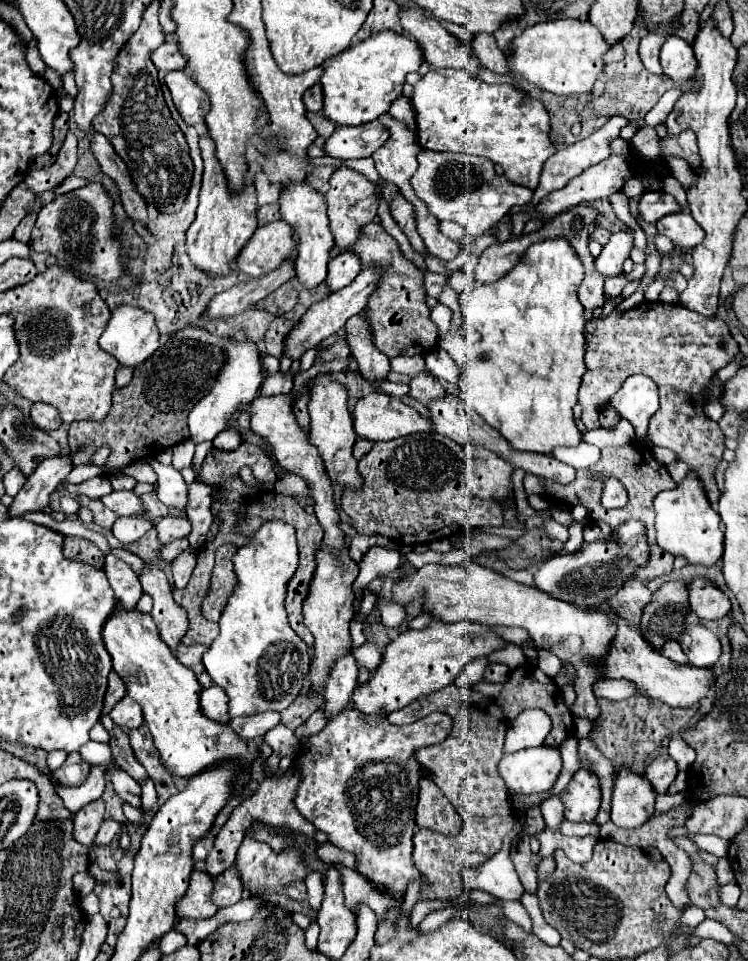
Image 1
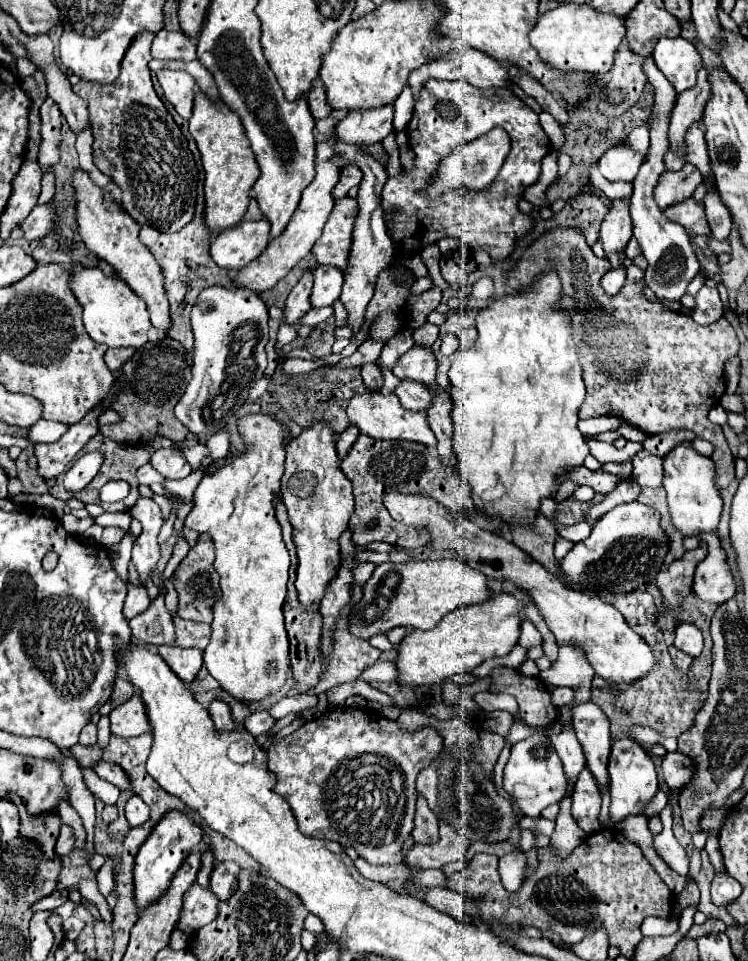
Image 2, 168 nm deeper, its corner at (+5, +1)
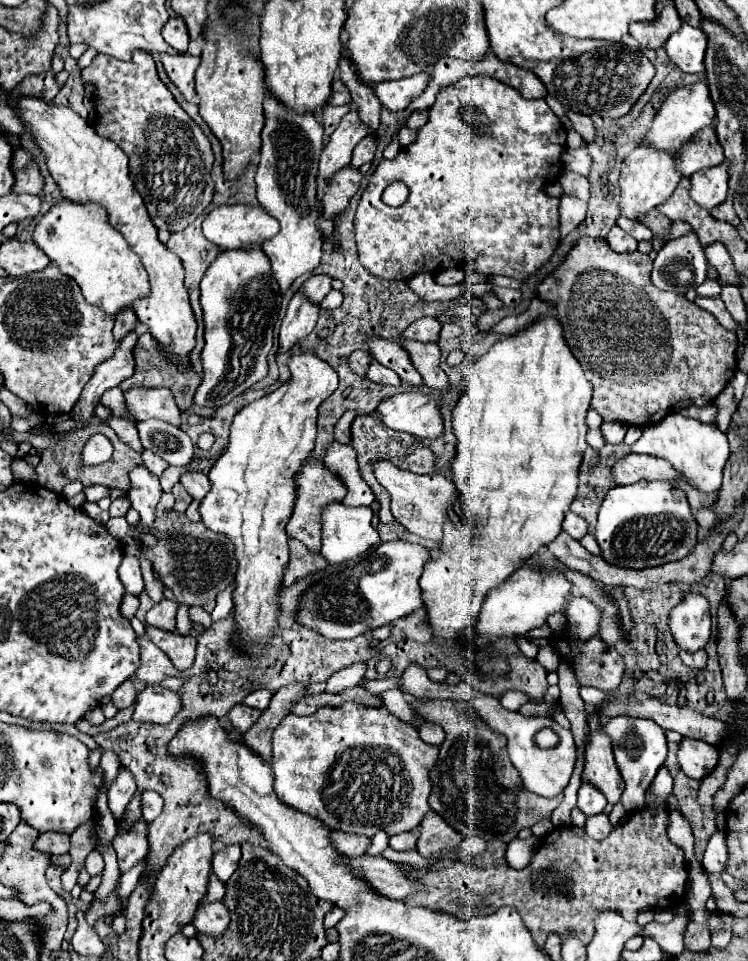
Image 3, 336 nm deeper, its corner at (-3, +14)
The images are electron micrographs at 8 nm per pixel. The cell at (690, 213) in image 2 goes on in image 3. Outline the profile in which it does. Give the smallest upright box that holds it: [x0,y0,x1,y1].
[690,162,728,210]

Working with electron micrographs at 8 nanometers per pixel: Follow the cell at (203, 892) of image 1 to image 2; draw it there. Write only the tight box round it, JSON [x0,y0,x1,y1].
[178,883,218,935]

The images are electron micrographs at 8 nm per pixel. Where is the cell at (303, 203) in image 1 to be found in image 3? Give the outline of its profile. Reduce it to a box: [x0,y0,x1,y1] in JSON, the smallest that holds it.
[278,292,320,352]

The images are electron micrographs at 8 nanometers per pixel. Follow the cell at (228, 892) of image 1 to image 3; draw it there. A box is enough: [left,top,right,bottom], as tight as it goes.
[212,846,240,882]

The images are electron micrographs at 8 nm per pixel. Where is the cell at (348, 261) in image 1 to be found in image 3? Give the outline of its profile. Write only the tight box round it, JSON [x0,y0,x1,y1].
[300,274,332,304]

